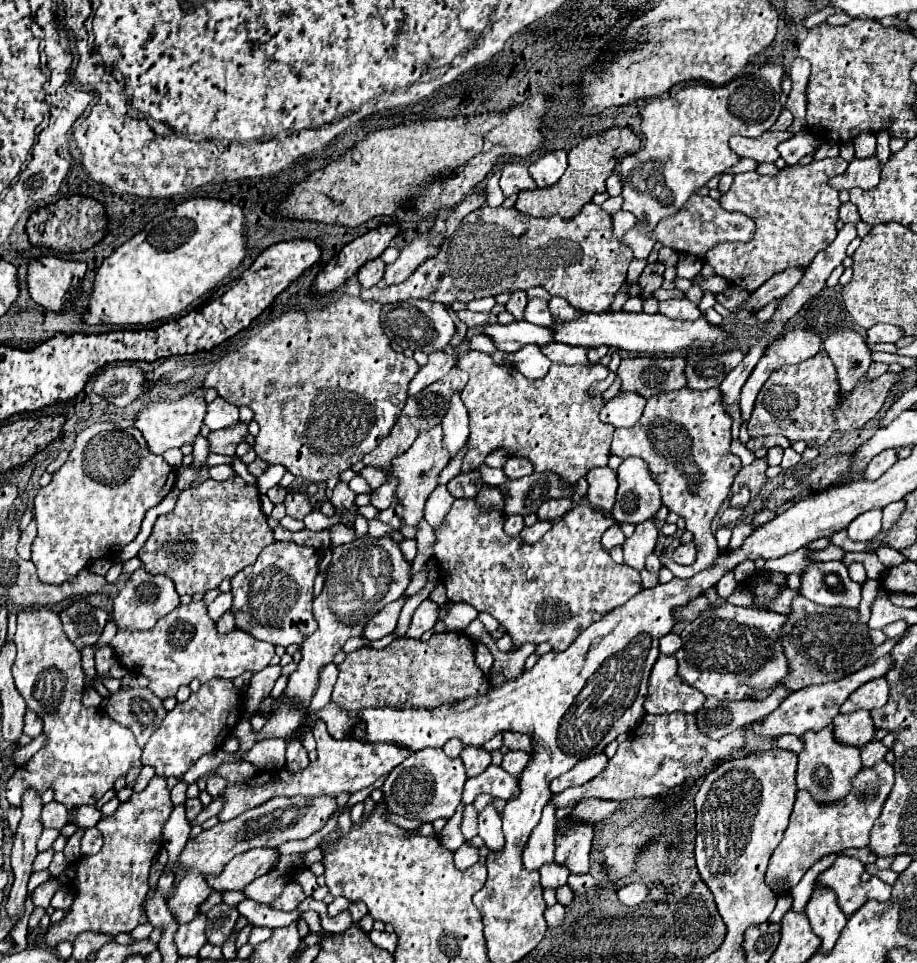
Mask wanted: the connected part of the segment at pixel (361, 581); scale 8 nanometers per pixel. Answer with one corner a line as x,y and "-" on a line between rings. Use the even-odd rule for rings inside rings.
362,537
352,543
334,547
332,553
334,553
334,557
324,573
324,589
314,599
314,619
318,621
318,629
314,631
312,637
308,637
302,643
302,661
298,663
298,669
288,677
288,685
278,701
276,711
272,711
272,715
268,717
266,725
260,731
254,731
250,721
242,719
234,729
234,737
240,743
238,751
228,753
224,749
216,749
214,753
208,753
206,757
202,757
184,775
184,781
188,785
194,783
204,773
216,771
222,763
242,761
242,753
246,753
246,749
250,749
258,741
272,739
272,737
280,737
286,741
294,739
298,735
300,727
304,725
306,709
318,689
322,667
326,667
328,663
334,661
334,655
342,649
342,645
350,637
362,637
362,629
366,629
366,621
370,621
370,617
374,617
382,607
386,607
388,603
402,597
406,587
412,581
412,575
410,575
412,563
404,557
398,543
390,537
382,537
382,539
-
340,589
344,595
342,599
340,599

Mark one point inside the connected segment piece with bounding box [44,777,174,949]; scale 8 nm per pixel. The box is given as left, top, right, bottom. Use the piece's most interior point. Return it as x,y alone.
110,886

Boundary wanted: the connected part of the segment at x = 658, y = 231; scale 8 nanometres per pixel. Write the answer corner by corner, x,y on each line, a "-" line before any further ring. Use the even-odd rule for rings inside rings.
692,195
678,213
662,219
656,225
656,229
652,229
650,235
660,245
670,247
676,253
690,253
690,255
696,255
702,259
710,247
724,243
724,241
746,243
746,241
750,241
750,237
754,237
754,233
756,233
756,225
754,225
752,217
746,217
744,213
730,213
730,211
722,209
718,205
718,201
712,197

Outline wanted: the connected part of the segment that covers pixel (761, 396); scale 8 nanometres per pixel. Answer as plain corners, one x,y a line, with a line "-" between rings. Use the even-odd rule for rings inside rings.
822,351
816,357
802,361
798,365
786,365
770,375
758,393
752,417
748,421
750,437
780,433
794,441
806,441
810,447
824,445
836,431
852,431
864,427
882,407
888,389
898,379
898,375
884,373
882,377
868,383
864,377
854,387
844,403
838,403
838,379
830,357

